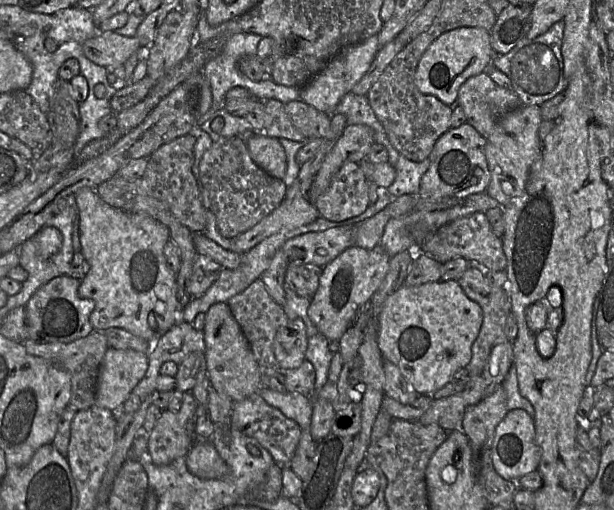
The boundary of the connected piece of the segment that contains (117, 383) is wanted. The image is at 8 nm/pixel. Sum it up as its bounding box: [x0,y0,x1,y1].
[95,348,148,411]

